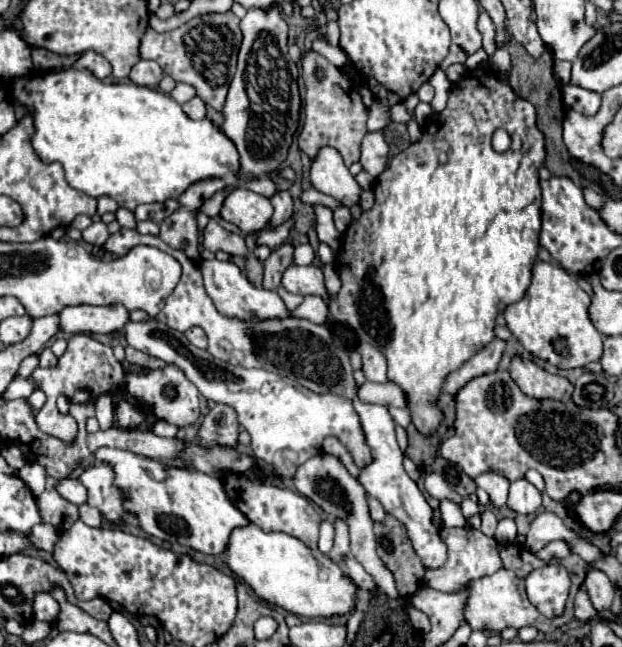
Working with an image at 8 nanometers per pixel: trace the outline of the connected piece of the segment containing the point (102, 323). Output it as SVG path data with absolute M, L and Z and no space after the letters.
M77 305L61 313L61 329L69 333L115 333L129 323L129 311L123 305Z

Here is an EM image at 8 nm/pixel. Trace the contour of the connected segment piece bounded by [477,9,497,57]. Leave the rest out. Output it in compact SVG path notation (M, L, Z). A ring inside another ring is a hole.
M481 9L481 13L479 13L479 31L481 31L481 35L483 35L483 49L485 49L485 53L491 57L493 53L495 53L495 25L493 25L493 21L491 21L491 17Z

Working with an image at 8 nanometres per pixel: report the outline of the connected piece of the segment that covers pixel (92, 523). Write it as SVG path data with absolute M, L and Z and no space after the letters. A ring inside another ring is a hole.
M87 503L79 505L79 515L81 515L81 521L83 521L85 525L89 525L89 527L101 527L101 523L103 523L101 513L99 513L95 507L87 505Z

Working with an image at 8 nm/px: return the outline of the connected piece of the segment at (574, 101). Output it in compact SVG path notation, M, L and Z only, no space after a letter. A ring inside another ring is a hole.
M563 85L563 99L571 109L575 109L583 115L593 115L601 107L599 93L593 93L593 91L575 87L575 85Z

